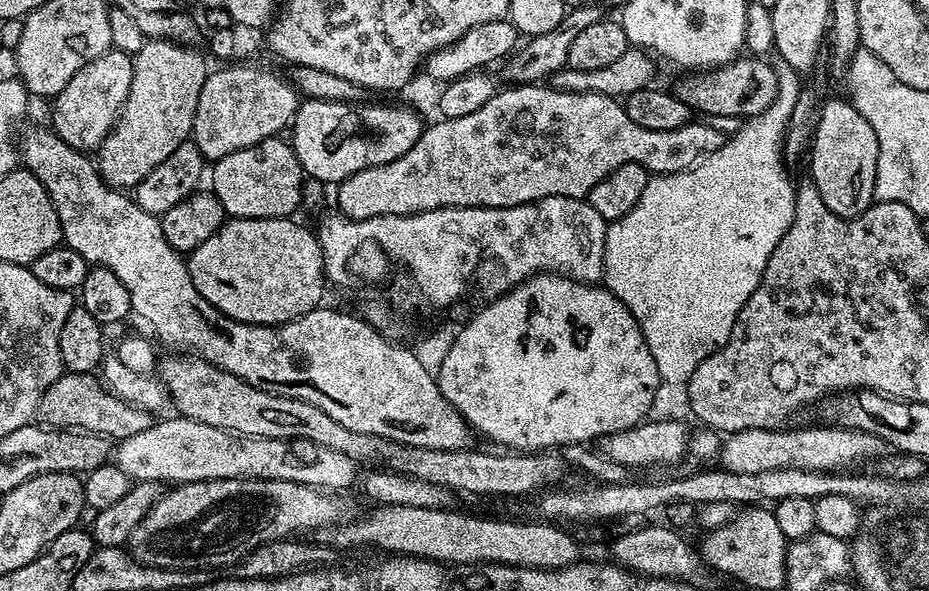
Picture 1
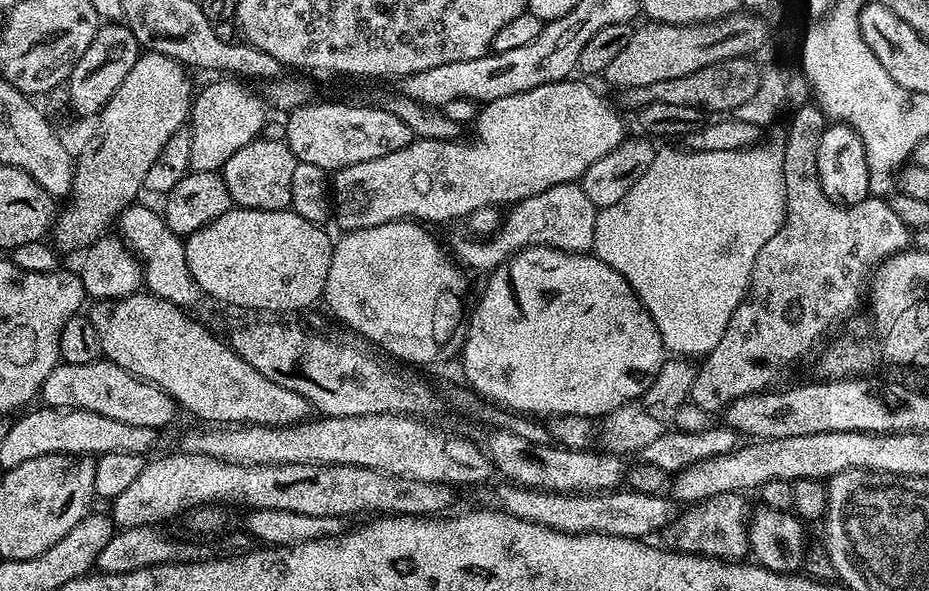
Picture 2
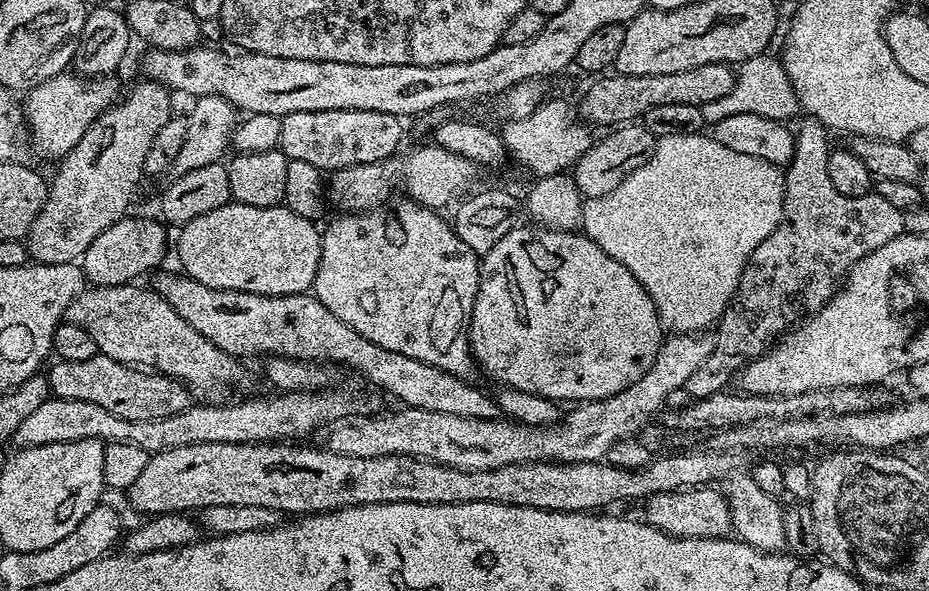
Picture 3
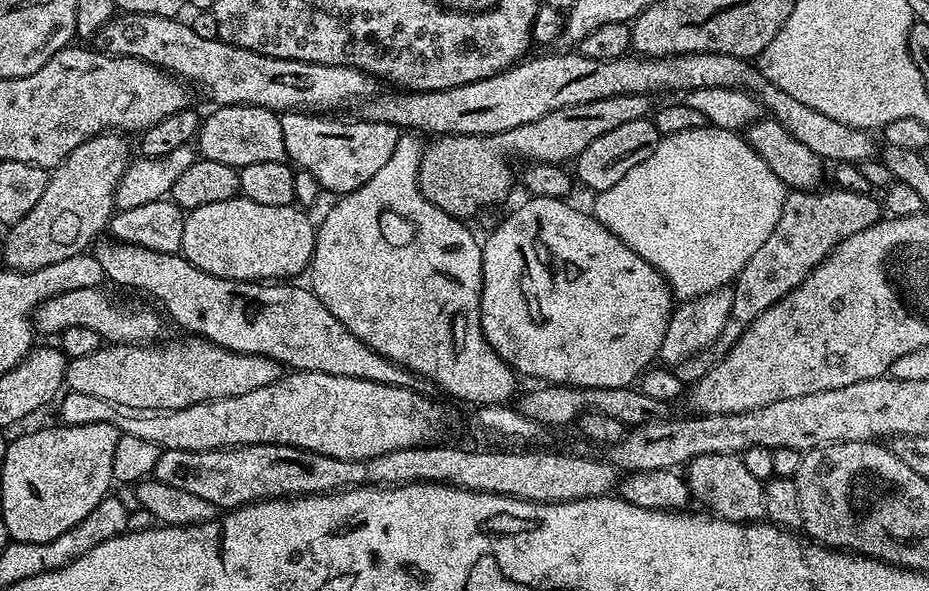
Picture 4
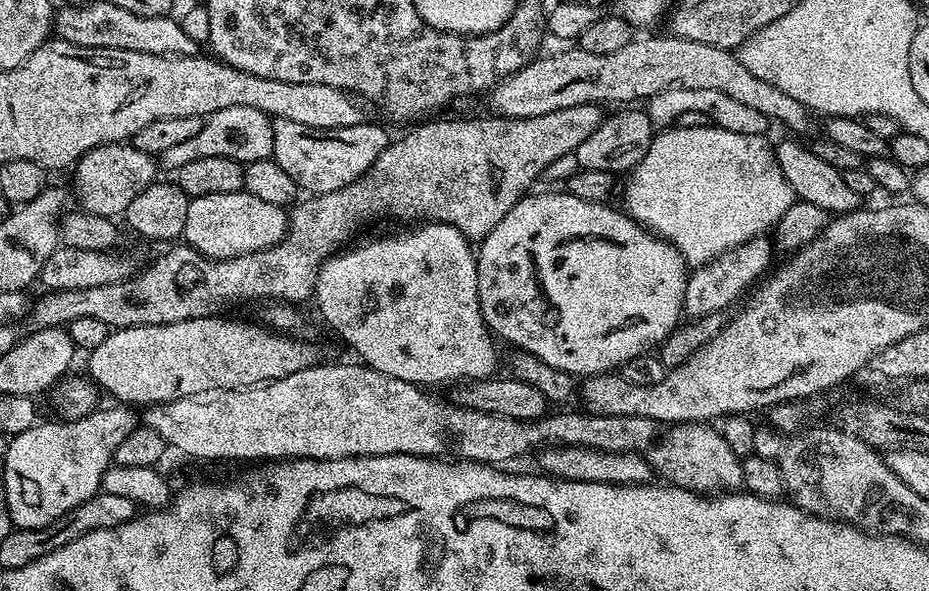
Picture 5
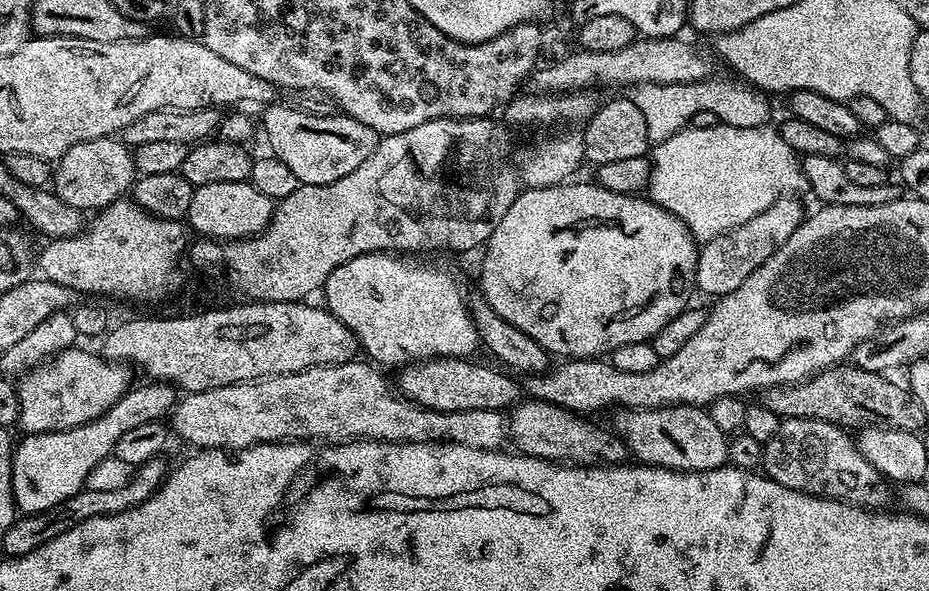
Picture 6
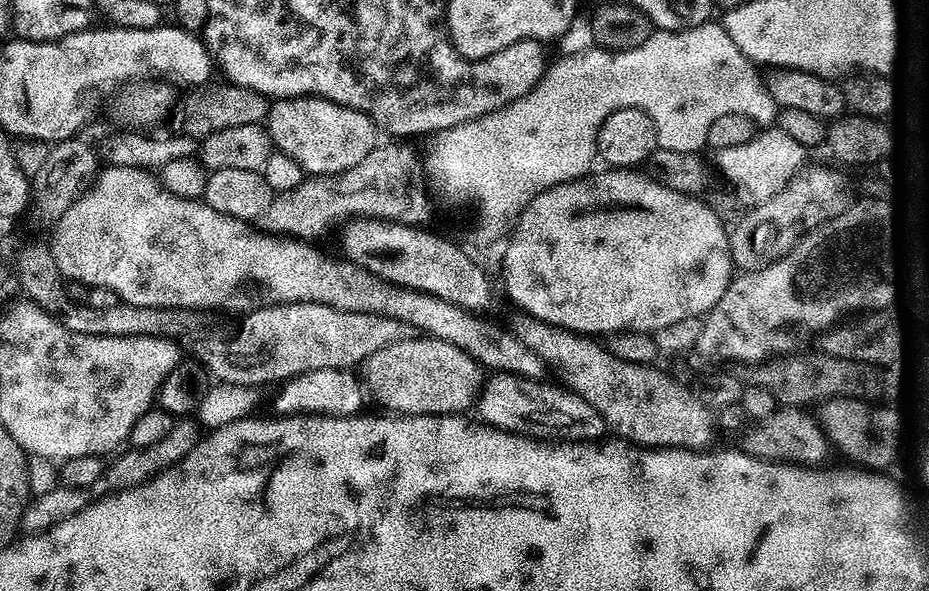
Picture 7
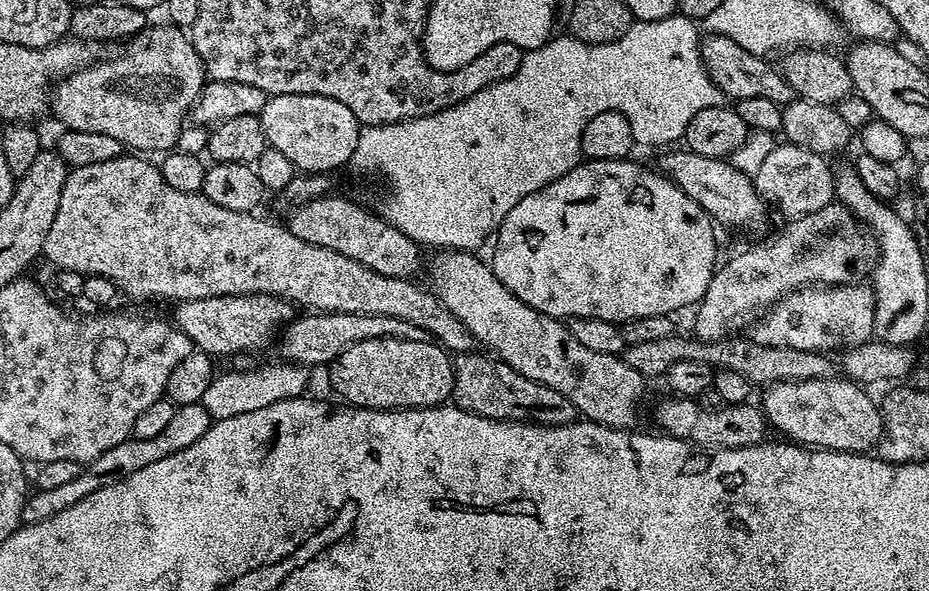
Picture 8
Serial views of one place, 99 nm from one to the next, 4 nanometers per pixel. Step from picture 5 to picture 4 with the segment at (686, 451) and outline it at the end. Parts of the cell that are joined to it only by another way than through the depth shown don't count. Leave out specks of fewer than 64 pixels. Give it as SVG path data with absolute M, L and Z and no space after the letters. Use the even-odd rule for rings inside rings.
M702 454L686 466L686 479L691 497L701 500L713 517L739 524L750 524L765 519L765 485L746 470L736 454Z

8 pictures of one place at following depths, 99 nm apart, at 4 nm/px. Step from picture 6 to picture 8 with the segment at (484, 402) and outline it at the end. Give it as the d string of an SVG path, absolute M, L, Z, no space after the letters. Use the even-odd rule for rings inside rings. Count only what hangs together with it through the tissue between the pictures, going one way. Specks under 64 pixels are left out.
M370 338L366 342L356 342L332 361L332 388L344 399L341 401L358 408L432 408L451 397L454 386L452 362L453 357L431 339L410 342L402 338Z

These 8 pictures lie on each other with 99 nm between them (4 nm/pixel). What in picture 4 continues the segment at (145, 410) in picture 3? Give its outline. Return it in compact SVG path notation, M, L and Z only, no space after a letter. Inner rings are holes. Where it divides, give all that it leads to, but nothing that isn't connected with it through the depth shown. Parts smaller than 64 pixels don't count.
M191 334L183 338L169 344L108 344L86 358L68 360L64 374L67 391L106 398L106 402L133 410L169 412L171 408L250 394L250 390L262 390L262 386L280 380L282 365L268 356L238 354Z

